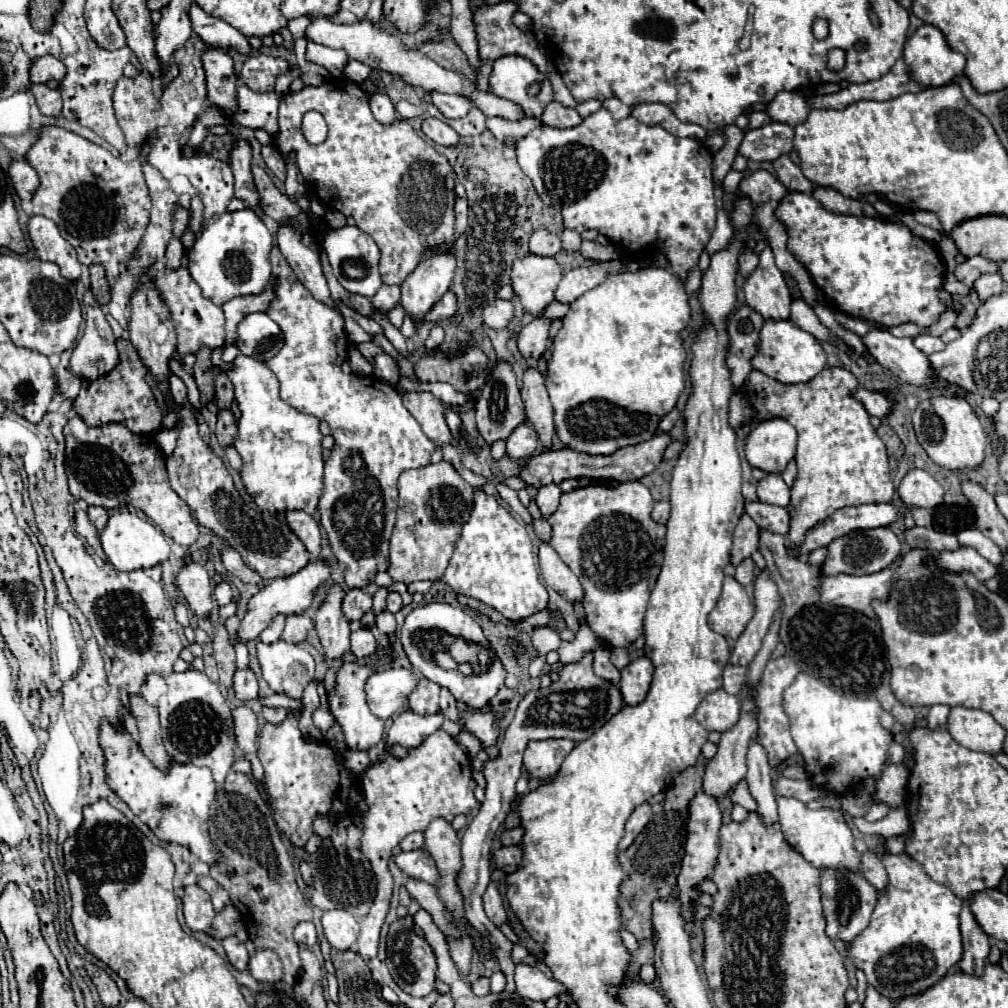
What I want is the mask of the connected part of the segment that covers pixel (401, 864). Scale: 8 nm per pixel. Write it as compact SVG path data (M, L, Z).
M423 849L399 853L395 857L395 863L411 879L419 879L419 881L425 881L431 885L435 885L435 881L439 879L439 873L435 869L435 861L431 861L431 855Z

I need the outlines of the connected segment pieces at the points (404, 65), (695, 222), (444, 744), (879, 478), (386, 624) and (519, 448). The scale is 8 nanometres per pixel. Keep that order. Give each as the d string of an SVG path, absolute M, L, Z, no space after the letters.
M315 19L307 29L307 39L319 41L323 45L331 45L333 49L345 49L351 59L357 59L357 61L361 61L369 67L377 67L381 71L399 75L407 83L411 83L413 87L423 87L425 91L467 95L467 97L471 97L473 105L479 107L487 117L499 115L499 117L505 117L505 119L511 119L511 121L517 121L517 119L525 117L523 111L515 103L511 103L507 99L501 99L501 97L495 97L489 91L483 93L471 81L467 81L463 75L443 69L441 65L431 61L427 55L423 55L421 51L409 51L407 47L403 47L403 43L393 33L381 31L377 25L371 25L369 19L363 19L359 23L339 23L339 21L331 21L331 19Z
M599 109L571 129L533 129L517 143L517 159L521 169L531 177L539 197L547 205L553 205L553 209L557 209L559 203L565 229L595 229L617 243L623 249L621 257L625 259L639 259L645 253L643 249L651 249L653 245L657 251L665 253L669 261L667 271L679 281L685 281L687 273L699 265L699 255L715 229L717 203L711 173L713 157L697 139L675 137L663 127L643 125L635 117L615 121L607 109Z
M443 729L435 731L433 735L425 737L423 743L419 747L413 747L407 751L407 757L405 759L397 759L393 753L385 753L383 759L375 761L365 777L363 777L363 797L369 805L369 811L363 819L363 837L361 837L361 851L363 855L367 855L367 859L371 861L371 867L377 875L377 897L371 905L371 911L367 917L359 919L359 925L361 925L361 935L359 935L359 955L363 959L371 959L377 955L377 945L379 945L379 931L381 931L381 925L385 921L385 915L389 911L389 901L391 901L391 891L393 891L393 879L391 879L391 873L389 873L389 867L387 867L387 861L389 857L393 855L393 849L401 843L401 839L413 831L425 831L427 825L441 817L445 821L453 821L453 817L457 815L469 815L475 807L477 807L477 799L473 795L473 789L469 787L469 781L471 781L471 759L469 755L461 749L461 745Z
M845 367L823 369L817 377L799 385L783 385L761 371L751 371L739 393L747 399L755 417L737 429L737 439L745 441L751 429L765 419L783 417L799 433L797 481L791 489L791 547L801 545L807 531L841 507L865 503L889 503L893 483L889 477L887 451L869 423L869 413L851 395L859 387L857 377Z
M383 611L377 615L377 627L381 633L393 635L395 633L395 617L389 611Z
M527 423L515 427L511 437L507 439L507 455L515 459L527 459L533 455L537 447L537 433Z

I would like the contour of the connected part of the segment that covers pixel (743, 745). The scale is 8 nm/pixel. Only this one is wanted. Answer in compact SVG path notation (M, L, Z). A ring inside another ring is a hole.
M743 693L743 709L741 709L741 719L739 723L721 733L721 741L719 741L719 749L715 753L715 757L707 763L707 769L705 769L705 777L703 777L703 791L713 797L713 799L723 799L729 795L729 791L741 781L745 779L745 773L747 773L747 763L745 763L745 755L747 755L747 749L749 749L749 743L751 743L751 737L755 737L757 733L757 717L753 715L753 709L755 709L755 703Z

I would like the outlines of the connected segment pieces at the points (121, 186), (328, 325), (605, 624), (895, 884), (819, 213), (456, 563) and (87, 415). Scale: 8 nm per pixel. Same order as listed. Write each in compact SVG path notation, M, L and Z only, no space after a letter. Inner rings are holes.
M43 127L37 145L27 153L27 161L41 179L41 187L33 195L33 215L53 219L61 235L75 247L79 261L83 265L101 263L113 286L149 221L151 197L141 171L145 153L135 159L135 165L123 163L107 149L71 131Z
M277 247L271 249L271 257L269 257L269 259L271 259L271 267L273 267L273 281L269 281L269 287L275 285L275 301L271 303L271 309L269 309L267 315L281 327L283 337L285 337L285 345L283 345L283 349L281 349L275 357L271 357L269 361L265 361L265 365L267 365L267 367L273 371L273 375L277 377L277 381L279 381L279 385L281 385L281 397L283 397L283 401L287 401L291 407L299 409L301 413L311 413L311 415L315 415L315 417L327 421L329 427L331 427L331 435L335 437L335 447L331 449L331 455L329 455L329 459L325 461L325 493L323 493L323 497L321 497L321 501L319 501L321 525L323 525L323 529L327 531L327 537L329 537L333 555L335 555L335 559L337 559L337 563L339 563L339 567L341 567L341 571L343 571L343 575L345 575L347 587L349 587L349 589L365 589L369 583L375 581L375 575L377 575L379 571L387 571L389 539L391 539L391 531L393 531L393 525L395 525L395 509L397 509L397 479L399 479L399 473L403 473L405 469L415 469L415 467L429 465L429 463L431 463L431 453L435 451L435 443L421 431L421 425L419 425L419 423L413 419L413 415L403 407L401 395L399 395L399 391L397 391L393 385L389 385L389 383L385 383L385 381L381 381L381 379L377 379L377 377L373 377L373 375L371 375L371 377L359 377L359 375L355 375L355 373L345 375L345 373L341 371L341 365L343 365L343 361L347 359L347 349L349 349L349 341L345 341L343 315L341 315L339 311L327 307L327 305L315 301L315 299L311 297L311 293L307 293L307 289L303 289L301 281L295 277L295 273L291 273L291 267L287 265L285 257L281 255L281 251L279 251Z
M625 481L617 487L587 485L577 487L569 493L561 493L561 503L557 511L547 517L553 529L553 535L547 543L579 577L585 589L583 607L587 613L587 623L597 639L607 647L627 647L643 635L643 615L647 609L649 593L655 587L663 563L665 543L665 527L651 519L651 509L653 503L645 503L645 495L633 495L633 481Z
M887 855L883 857L883 865L889 873L887 891L879 895L869 927L853 943L849 943L849 957L855 967L861 967L865 971L867 983L879 989L879 993L889 999L903 999L927 991L957 965L959 957L963 955L959 933L959 911L963 907L963 901L945 885L931 881L931 877L923 873L923 865L919 865L909 855Z
M787 193L775 209L777 219L787 227L787 247L793 257L809 271L813 283L823 291L827 305L835 311L843 311L855 319L875 321L881 325L915 323L919 327L933 325L947 305L939 299L943 291L943 261L937 247L923 237L913 235L905 223L893 223L865 215L841 215L827 211L811 193Z
M481 489L473 491L473 509L455 541L453 557L445 569L443 581L465 597L473 597L507 619L525 619L547 609L549 593L537 573L537 557L523 523L519 523L493 495Z
M117 339L119 363L107 375L87 381L83 379L79 397L73 401L73 409L89 427L103 427L107 423L121 423L135 435L151 435L163 427L163 409L159 407L151 387L145 381L149 369L141 361L137 349L127 339Z

